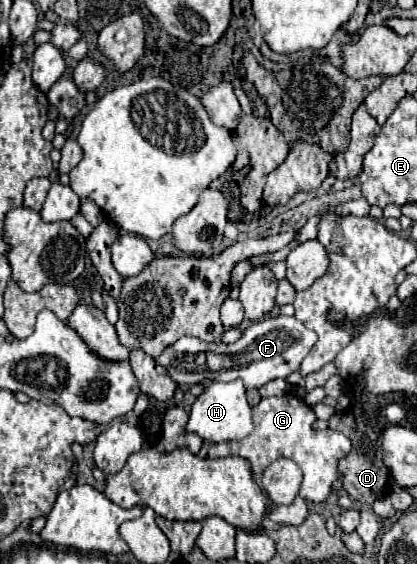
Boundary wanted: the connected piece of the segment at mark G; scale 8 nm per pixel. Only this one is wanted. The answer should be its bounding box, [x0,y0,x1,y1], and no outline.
[208,393,352,503]

